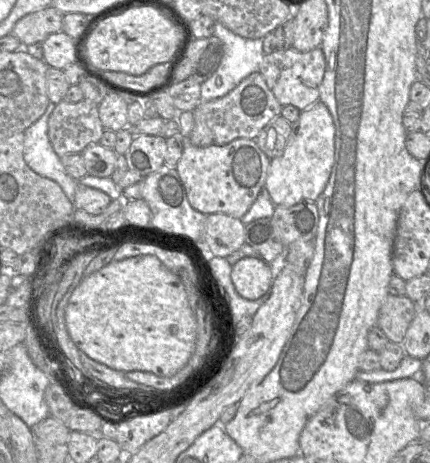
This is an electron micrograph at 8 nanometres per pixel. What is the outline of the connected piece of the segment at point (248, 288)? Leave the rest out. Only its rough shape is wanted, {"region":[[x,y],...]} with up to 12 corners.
{"region":[[262,258],[232,266],[242,298],[255,301],[270,291],[274,273]]}

